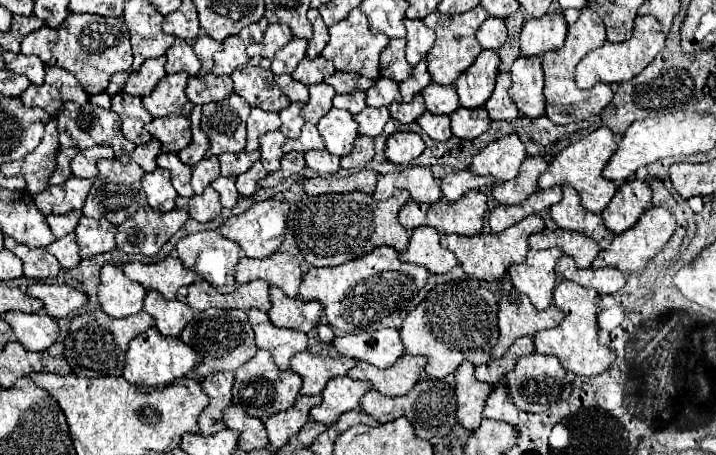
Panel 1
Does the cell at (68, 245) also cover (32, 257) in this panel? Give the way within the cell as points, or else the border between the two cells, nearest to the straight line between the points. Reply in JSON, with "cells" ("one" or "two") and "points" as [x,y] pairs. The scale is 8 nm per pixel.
{"cells":"two","points":[[46,248],[46,250],[48,250],[48,252],[50,252],[52,256],[56,257],[56,260],[58,260],[58,262],[60,263],[61,268]]}

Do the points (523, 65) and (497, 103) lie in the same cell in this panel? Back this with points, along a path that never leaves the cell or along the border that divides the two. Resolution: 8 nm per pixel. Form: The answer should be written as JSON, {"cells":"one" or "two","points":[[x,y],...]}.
{"cells":"two","points":[[509,72],[511,74],[509,95],[518,107],[520,116]]}

